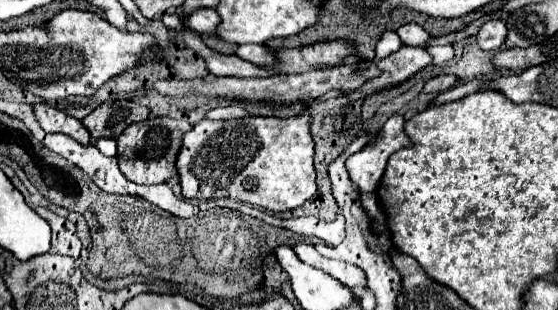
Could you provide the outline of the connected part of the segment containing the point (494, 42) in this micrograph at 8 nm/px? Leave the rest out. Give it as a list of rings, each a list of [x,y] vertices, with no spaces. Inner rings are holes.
[[[486,21],[478,31],[478,45],[486,51],[498,49],[506,39],[506,25],[504,21]]]

